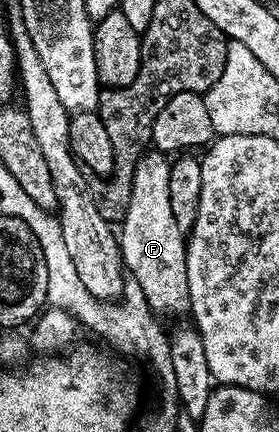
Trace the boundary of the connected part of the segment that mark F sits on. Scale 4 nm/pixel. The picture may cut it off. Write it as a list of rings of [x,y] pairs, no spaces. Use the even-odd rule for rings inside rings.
[[[146,153],[141,157],[132,178],[130,209],[126,209],[126,217],[118,231],[125,268],[130,278],[138,281],[150,310],[160,317],[167,311],[189,310],[186,281],[188,249],[185,232],[178,229],[178,221],[174,221],[174,213],[170,209],[171,168],[167,154]]]

